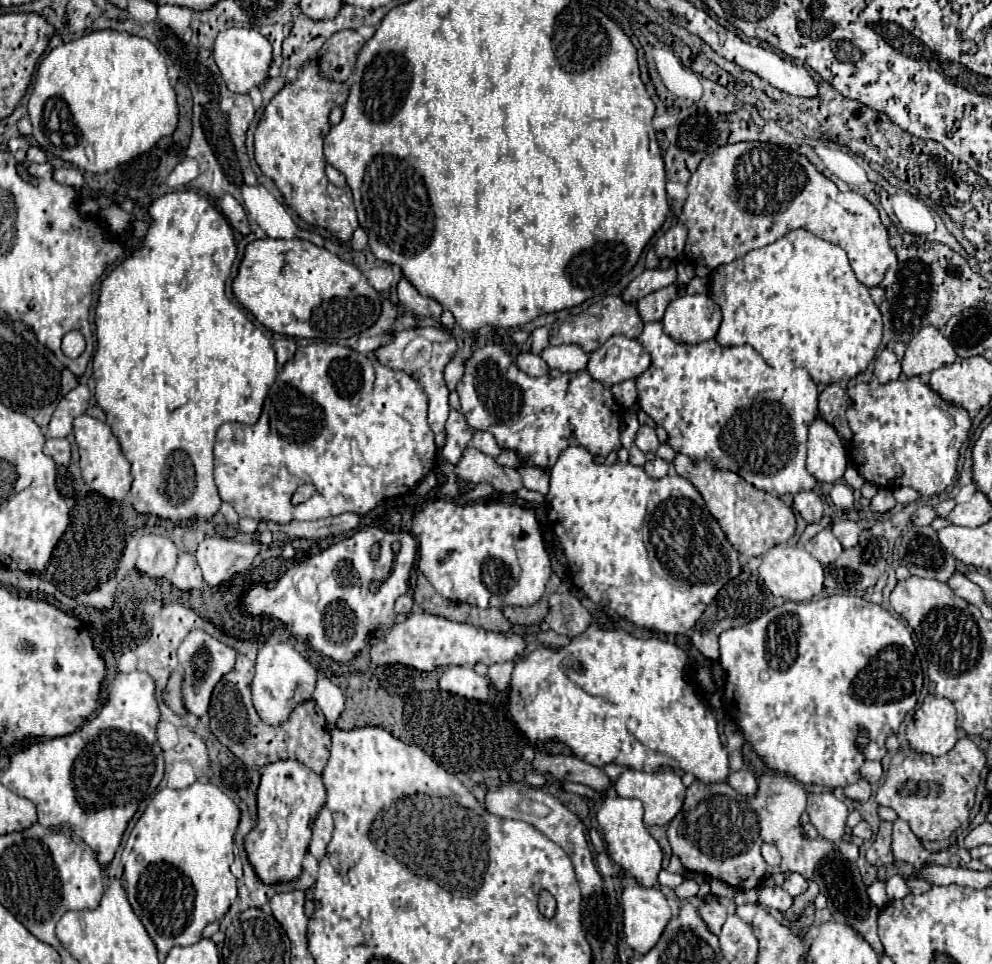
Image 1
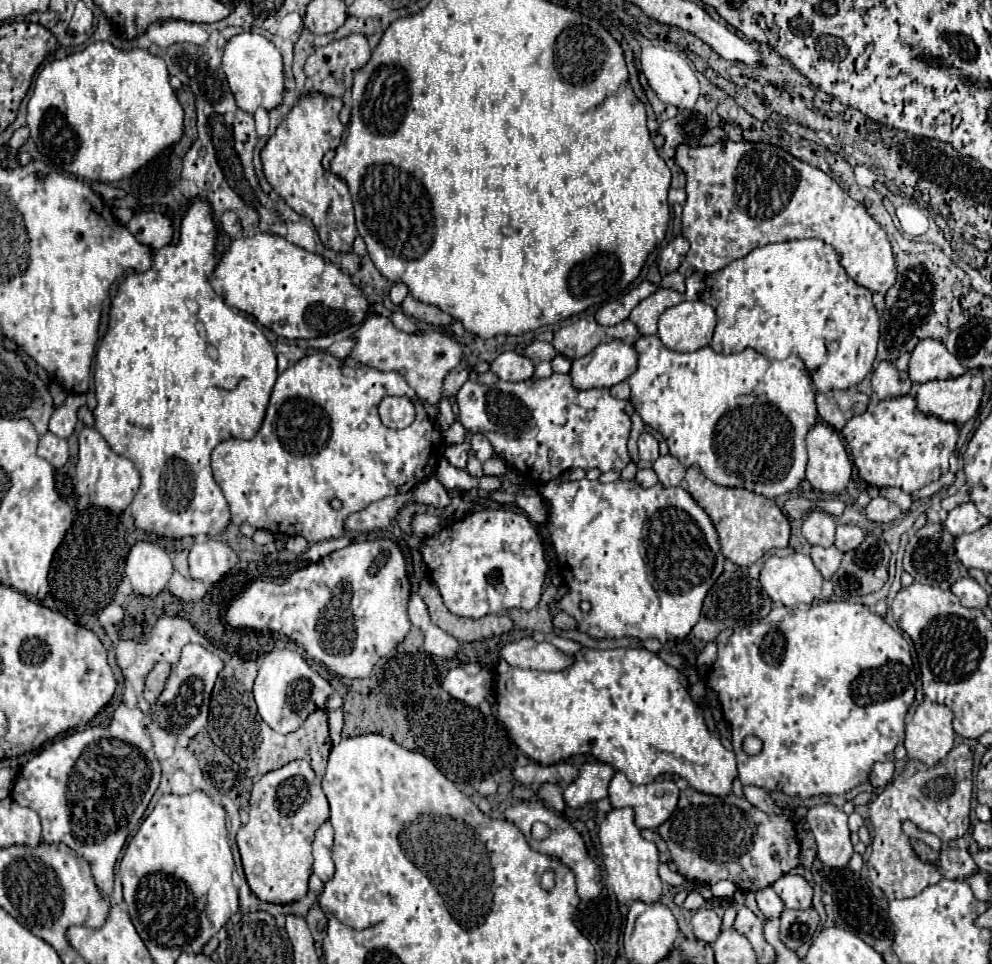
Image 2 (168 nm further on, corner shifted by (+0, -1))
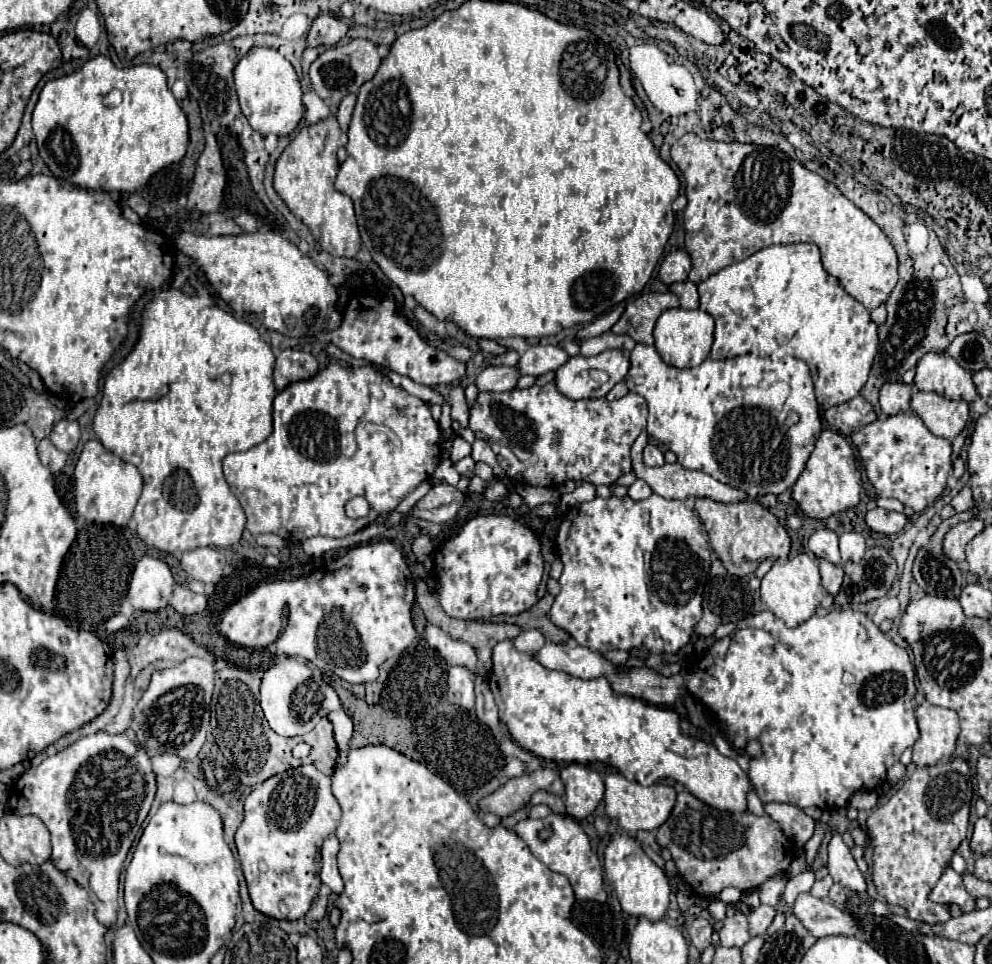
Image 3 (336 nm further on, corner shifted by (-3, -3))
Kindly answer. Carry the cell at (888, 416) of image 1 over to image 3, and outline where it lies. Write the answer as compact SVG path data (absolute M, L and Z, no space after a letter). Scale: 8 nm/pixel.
M915 411L877 417L871 425L857 429L851 441L879 497L899 499L919 513L943 493L951 473L951 441L933 435Z

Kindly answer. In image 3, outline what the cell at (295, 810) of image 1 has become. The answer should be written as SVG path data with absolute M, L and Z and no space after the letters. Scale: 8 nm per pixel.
M301 765L255 785L251 795L245 799L245 819L235 833L235 843L249 895L257 911L263 911L275 919L301 919L309 911L321 887L319 849L323 839L335 833L339 819L341 809L331 793L331 779L323 775L315 765Z

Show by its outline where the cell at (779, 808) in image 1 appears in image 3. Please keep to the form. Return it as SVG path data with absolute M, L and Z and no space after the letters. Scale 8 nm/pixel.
M689 791L677 795L677 803L669 815L669 819L657 829L657 843L667 847L673 855L680 877L689 883L692 891L701 897L717 897L723 887L737 887L739 891L753 891L761 887L767 879L785 873L793 861L793 843L783 835L777 821L767 815L753 815L749 811L743 813L729 813L709 807L707 803L699 801Z

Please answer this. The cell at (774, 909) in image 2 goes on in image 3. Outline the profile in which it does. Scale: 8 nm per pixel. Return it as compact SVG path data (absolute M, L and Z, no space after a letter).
M759 905L755 911L749 913L749 929L751 929L751 935L761 935L769 929L773 917L775 917L775 907L771 905Z

